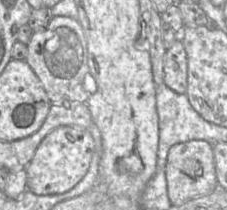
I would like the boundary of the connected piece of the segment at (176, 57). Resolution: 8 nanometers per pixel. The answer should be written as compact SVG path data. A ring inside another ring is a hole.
M176 40L164 56L164 84L179 94L187 92L187 54L181 40Z

